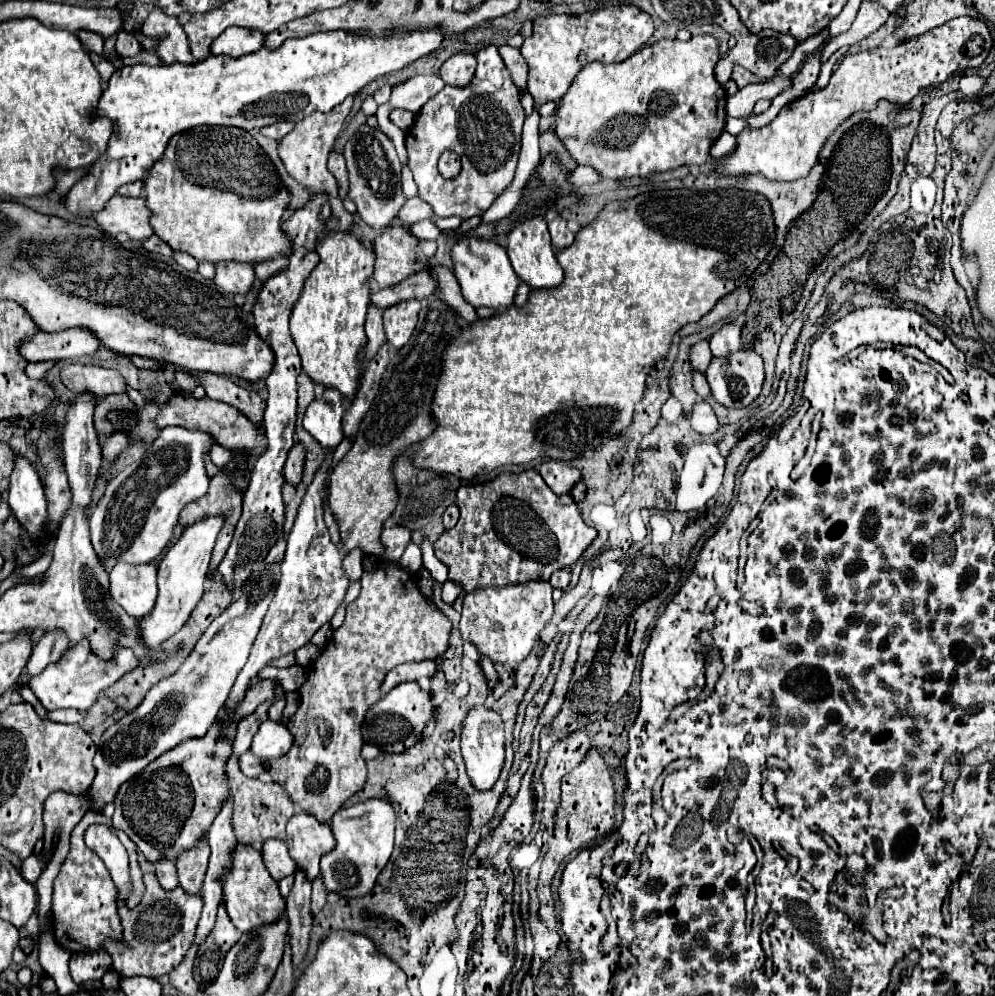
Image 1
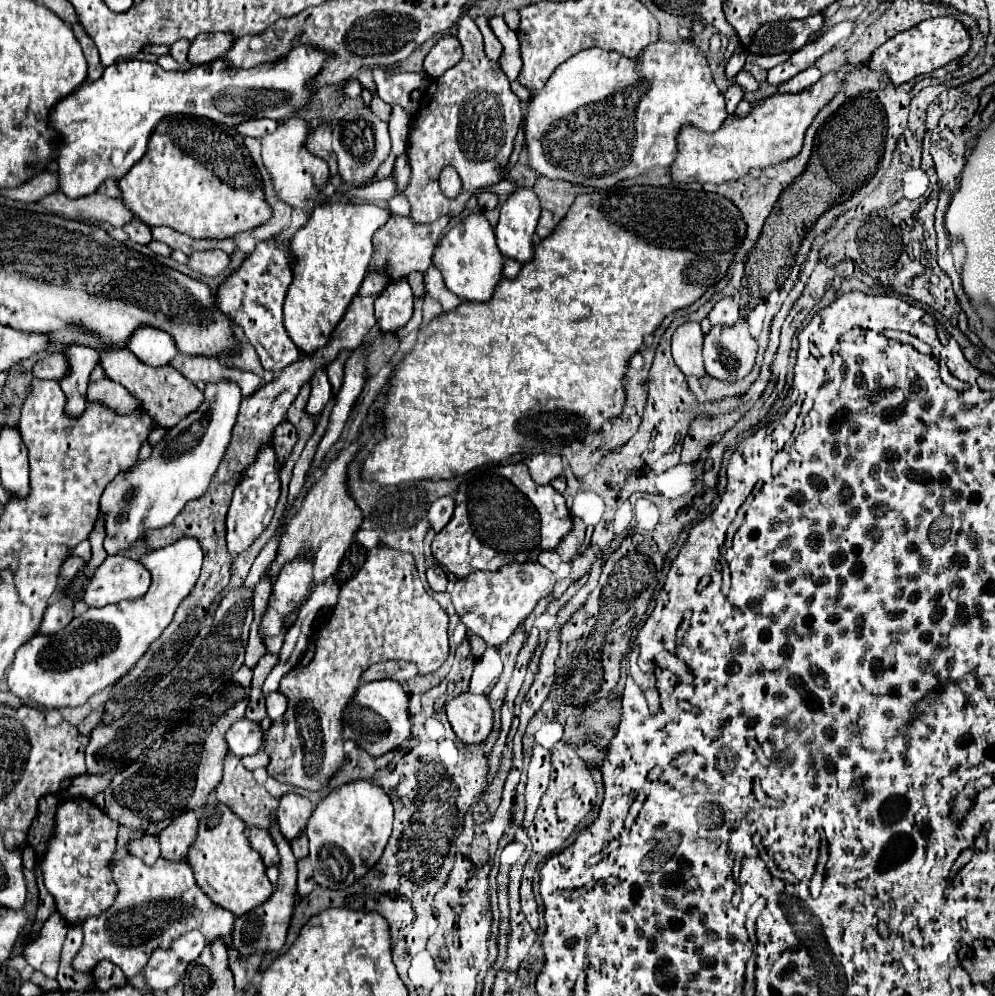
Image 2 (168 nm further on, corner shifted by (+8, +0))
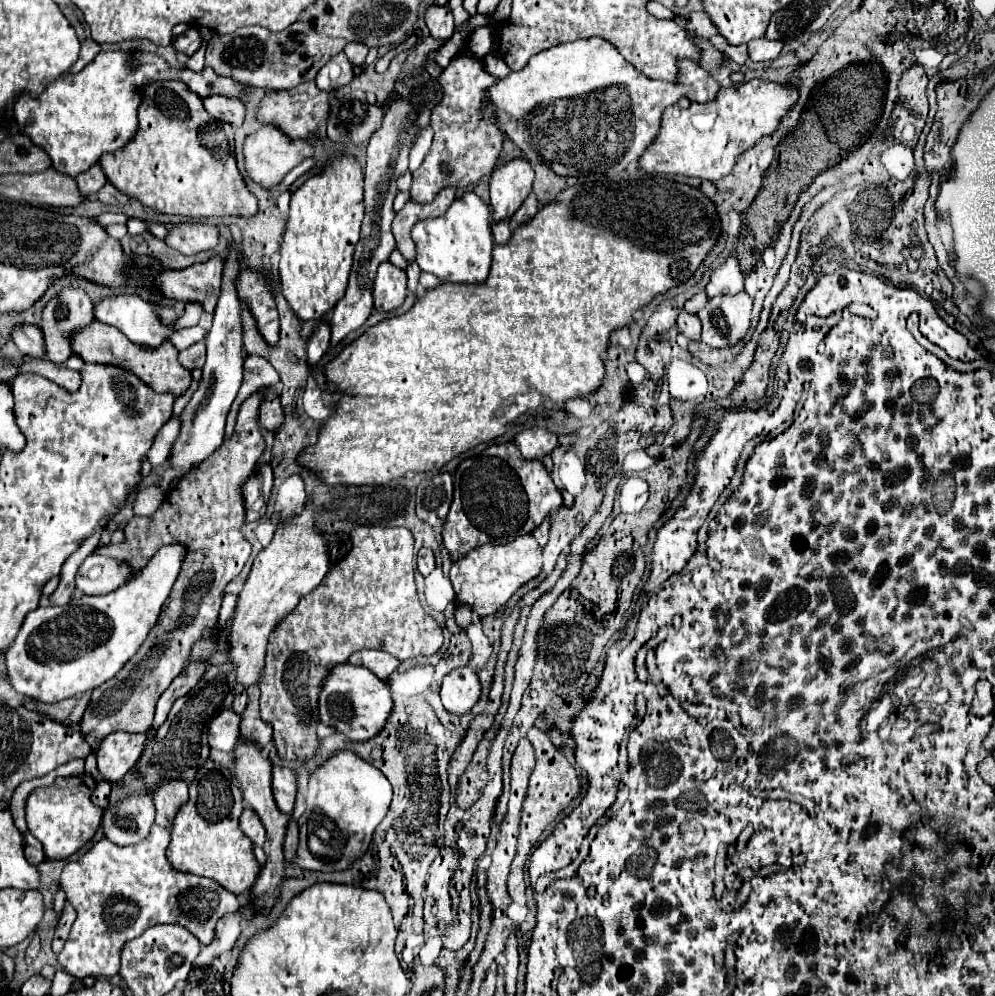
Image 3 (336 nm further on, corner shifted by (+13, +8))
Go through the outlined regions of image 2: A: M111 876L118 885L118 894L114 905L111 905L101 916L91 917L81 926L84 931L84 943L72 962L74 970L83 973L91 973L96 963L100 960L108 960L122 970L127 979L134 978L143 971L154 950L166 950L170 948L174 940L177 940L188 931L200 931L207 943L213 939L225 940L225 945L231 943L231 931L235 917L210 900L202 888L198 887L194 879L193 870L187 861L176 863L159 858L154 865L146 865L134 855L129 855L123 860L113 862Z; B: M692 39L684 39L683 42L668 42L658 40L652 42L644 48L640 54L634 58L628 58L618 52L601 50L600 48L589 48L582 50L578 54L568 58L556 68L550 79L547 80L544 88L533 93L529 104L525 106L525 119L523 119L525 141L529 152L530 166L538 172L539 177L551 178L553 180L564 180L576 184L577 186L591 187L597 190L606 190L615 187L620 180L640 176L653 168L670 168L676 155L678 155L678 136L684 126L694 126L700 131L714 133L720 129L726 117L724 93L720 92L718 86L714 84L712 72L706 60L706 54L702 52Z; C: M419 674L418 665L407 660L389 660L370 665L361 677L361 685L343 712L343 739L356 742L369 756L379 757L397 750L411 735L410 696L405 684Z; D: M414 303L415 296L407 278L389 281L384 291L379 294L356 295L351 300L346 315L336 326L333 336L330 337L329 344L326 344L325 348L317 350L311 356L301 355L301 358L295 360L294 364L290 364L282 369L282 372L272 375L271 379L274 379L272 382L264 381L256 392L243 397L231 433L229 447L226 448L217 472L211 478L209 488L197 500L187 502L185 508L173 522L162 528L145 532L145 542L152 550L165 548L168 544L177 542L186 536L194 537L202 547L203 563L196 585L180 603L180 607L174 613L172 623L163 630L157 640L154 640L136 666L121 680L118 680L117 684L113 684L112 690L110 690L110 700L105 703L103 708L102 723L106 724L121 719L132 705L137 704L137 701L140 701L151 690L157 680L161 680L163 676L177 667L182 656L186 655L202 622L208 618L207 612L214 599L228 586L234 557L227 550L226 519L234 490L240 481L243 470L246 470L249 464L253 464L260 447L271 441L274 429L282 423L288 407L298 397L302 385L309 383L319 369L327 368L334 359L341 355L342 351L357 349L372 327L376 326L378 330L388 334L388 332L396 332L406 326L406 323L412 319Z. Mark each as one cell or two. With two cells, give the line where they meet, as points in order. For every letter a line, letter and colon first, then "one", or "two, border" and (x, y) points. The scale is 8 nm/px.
A: one
B: one
C: two, border (361, 683), (390, 678), (397, 680), (404, 686)
D: two, border (379, 294), (373, 301), (374, 322), (376, 325)

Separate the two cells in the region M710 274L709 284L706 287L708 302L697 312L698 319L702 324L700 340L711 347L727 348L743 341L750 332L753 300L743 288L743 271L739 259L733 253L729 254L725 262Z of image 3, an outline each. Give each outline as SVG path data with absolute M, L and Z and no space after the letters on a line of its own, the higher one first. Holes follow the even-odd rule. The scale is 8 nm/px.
M733 253L719 267L710 273L706 291L708 299L722 295L737 294L744 290L744 275L739 259Z
M745 290L708 299L697 312L702 324L700 340L715 348L743 341L750 332L752 297Z

